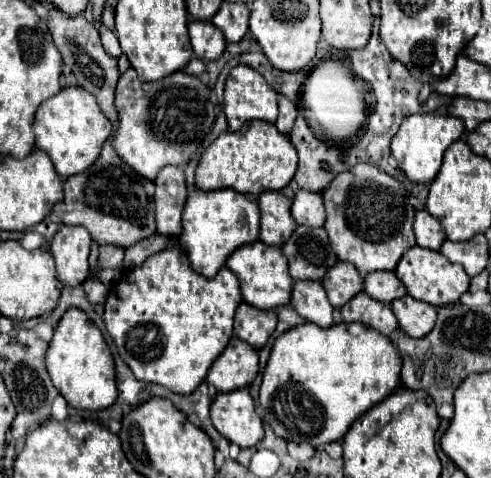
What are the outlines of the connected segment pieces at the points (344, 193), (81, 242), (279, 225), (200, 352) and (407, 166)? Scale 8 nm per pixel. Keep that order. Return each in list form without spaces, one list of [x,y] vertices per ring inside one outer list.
[[[360,162],[352,168],[352,172],[338,174],[332,180],[332,184],[322,192],[322,198],[324,198],[324,204],[326,204],[324,230],[330,236],[332,250],[336,252],[338,260],[354,264],[356,270],[362,276],[366,276],[370,272],[376,272],[376,270],[390,270],[390,272],[396,270],[402,254],[416,244],[414,230],[412,230],[416,208],[410,204],[408,188],[402,182],[398,182],[396,178],[388,176],[384,170],[370,164],[370,162]]]
[[[60,226],[52,240],[52,256],[56,262],[58,280],[64,286],[80,286],[90,276],[88,256],[92,238],[86,228]]]
[[[264,192],[258,198],[260,204],[260,240],[268,246],[280,248],[296,228],[296,222],[290,214],[292,200],[282,192]]]
[[[174,246],[150,256],[142,266],[126,270],[122,282],[108,294],[104,324],[118,346],[118,354],[138,380],[166,386],[176,394],[192,394],[230,342],[234,312],[240,302],[240,282],[228,268],[222,268],[216,278],[204,278],[192,270],[184,250]]]
[[[412,114],[408,118],[404,118],[400,130],[396,132],[396,136],[392,138],[392,156],[400,162],[402,172],[406,174],[406,178],[414,184],[430,184],[440,166],[442,166],[442,156],[446,152],[446,148],[460,140],[464,134],[464,122],[460,122],[460,118],[456,116],[442,116],[442,114]]]

